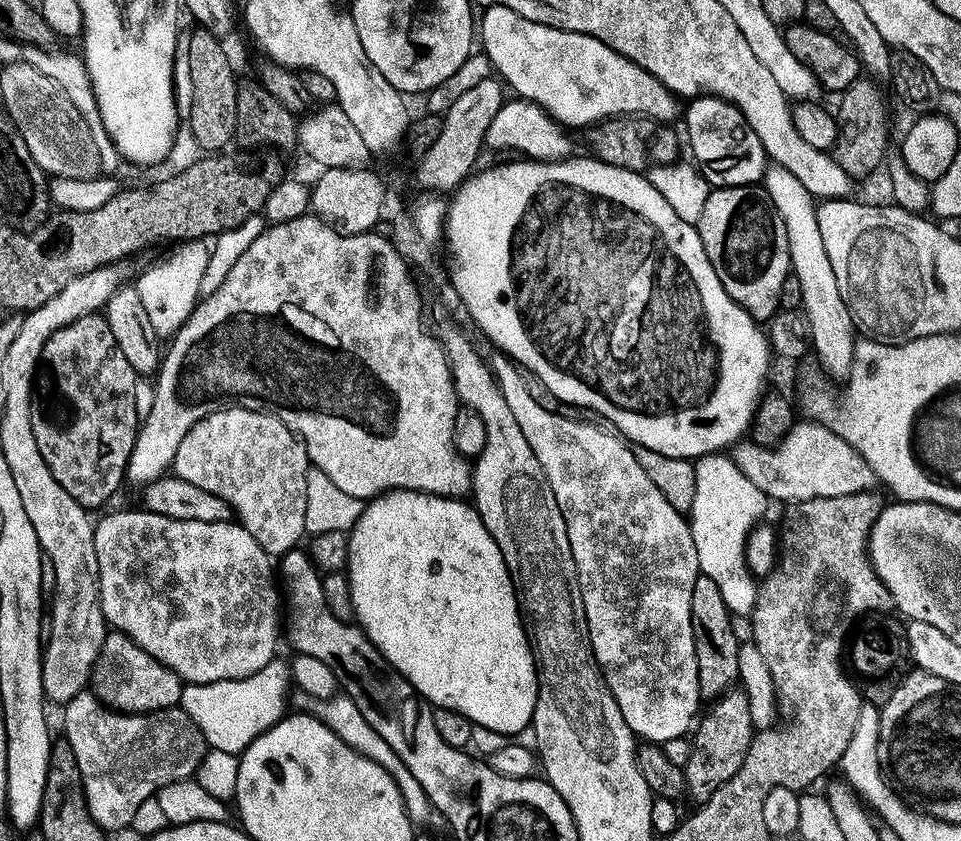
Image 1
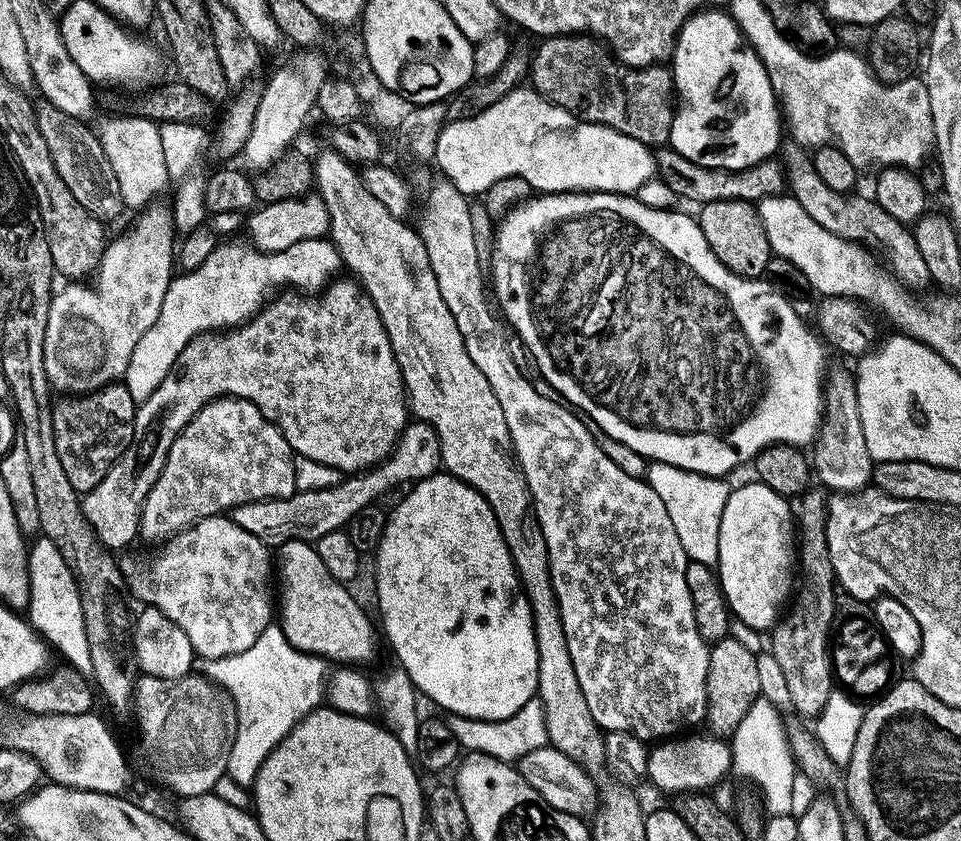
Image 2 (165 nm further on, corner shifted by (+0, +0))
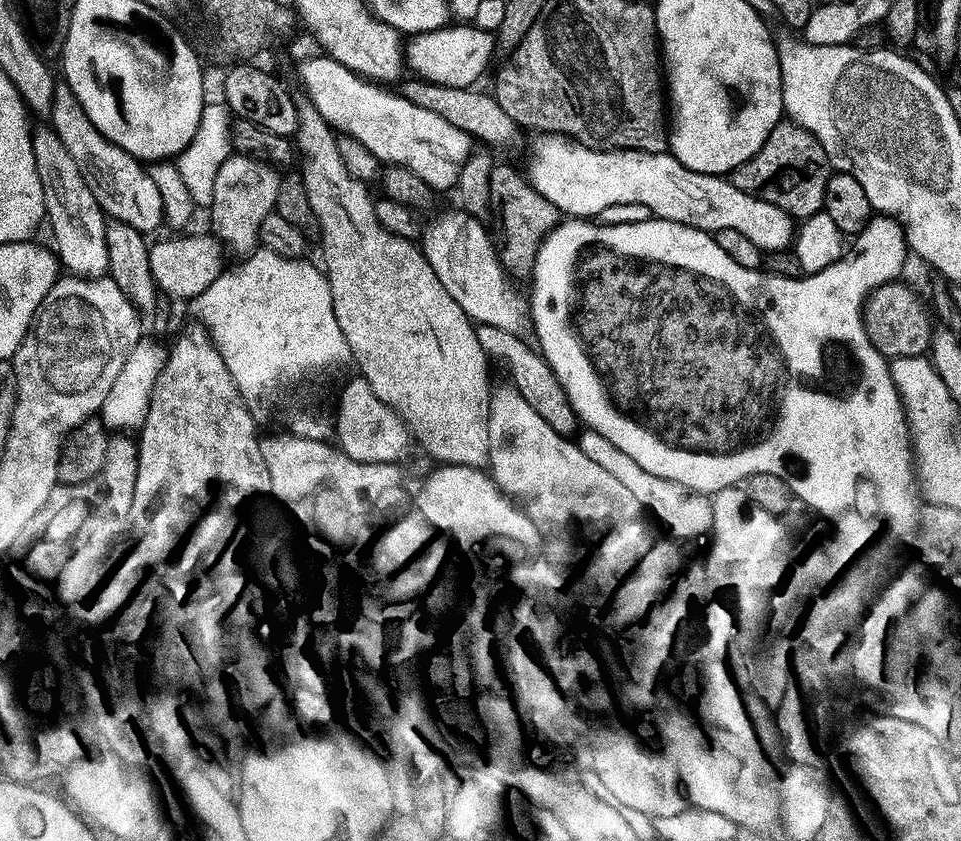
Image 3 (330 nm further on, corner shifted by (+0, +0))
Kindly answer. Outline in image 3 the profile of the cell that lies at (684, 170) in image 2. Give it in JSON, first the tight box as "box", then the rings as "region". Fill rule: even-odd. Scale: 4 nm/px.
{"box":[730,118,833,218],"region":[[[784,118],[774,126],[774,130],[770,130],[762,147],[750,159],[742,162],[742,166],[732,171],[730,179],[747,196],[759,196],[766,202],[778,205],[793,218],[804,218],[809,213],[823,209],[826,182],[833,171],[826,150],[822,150],[818,138],[814,138],[810,130]],[[779,176],[780,184],[776,181]]]}

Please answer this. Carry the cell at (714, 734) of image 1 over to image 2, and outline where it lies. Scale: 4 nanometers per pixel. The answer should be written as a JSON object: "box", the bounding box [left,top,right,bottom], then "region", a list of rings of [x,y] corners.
{"box":[706,634,760,738],"region":[[[731,634],[715,641],[708,649],[708,673],[706,674],[706,698],[708,714],[706,728],[717,738],[731,737],[751,703],[760,696],[757,677],[757,653],[746,650]]]}

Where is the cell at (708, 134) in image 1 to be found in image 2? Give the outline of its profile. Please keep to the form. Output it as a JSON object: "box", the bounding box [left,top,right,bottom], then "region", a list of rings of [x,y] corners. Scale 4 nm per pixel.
{"box":[668,10,782,172],"region":[[[701,10],[689,16],[676,36],[676,46],[670,57],[670,71],[678,107],[672,113],[668,144],[678,154],[682,154],[682,158],[694,162],[700,168],[724,168],[728,172],[737,172],[777,155],[781,147],[782,112],[766,66],[745,40],[740,27],[732,21],[727,11],[708,11]]]}

